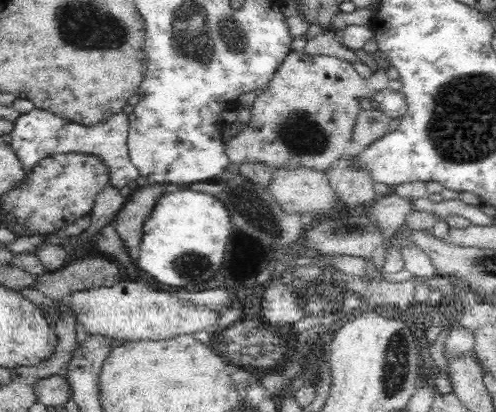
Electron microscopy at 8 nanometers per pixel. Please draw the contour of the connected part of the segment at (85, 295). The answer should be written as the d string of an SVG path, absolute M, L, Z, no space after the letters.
M122 279L113 287L100 287L73 292L69 298L71 316L86 330L88 335L103 335L118 340L167 340L177 335L193 335L198 331L209 331L221 318L219 311L197 309L195 305L185 305L181 299L165 291L143 287L139 281Z

